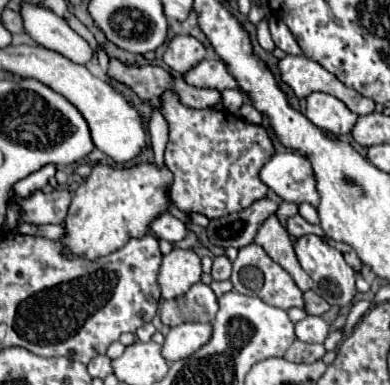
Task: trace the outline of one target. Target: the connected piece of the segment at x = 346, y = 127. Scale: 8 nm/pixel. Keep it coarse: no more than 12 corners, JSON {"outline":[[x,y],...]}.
{"outline":[[327,93],[307,97],[305,117],[331,135],[347,135],[357,115]]}

